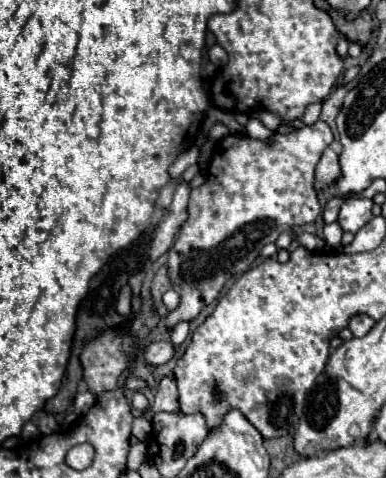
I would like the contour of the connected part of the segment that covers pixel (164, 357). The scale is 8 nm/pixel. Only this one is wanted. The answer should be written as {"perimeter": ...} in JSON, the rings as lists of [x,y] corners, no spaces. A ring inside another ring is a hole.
{"perimeter":[[[165,341],[151,343],[151,345],[147,345],[147,351],[145,351],[145,359],[149,365],[169,363],[173,359],[173,355],[175,355],[173,343],[165,343]]]}

